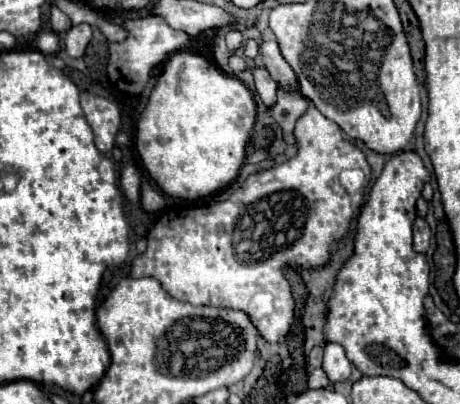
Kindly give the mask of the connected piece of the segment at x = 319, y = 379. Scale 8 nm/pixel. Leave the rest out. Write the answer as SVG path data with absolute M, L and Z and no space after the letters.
M322 368L312 370L310 380L308 380L308 388L324 388L324 386L328 386L328 380L326 380L324 370L322 370Z

